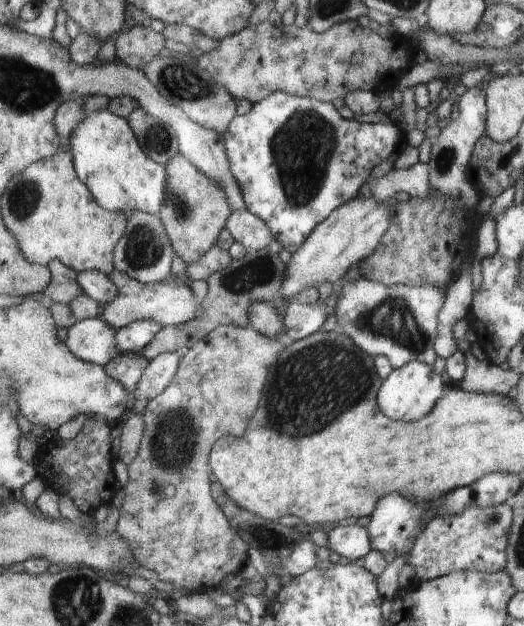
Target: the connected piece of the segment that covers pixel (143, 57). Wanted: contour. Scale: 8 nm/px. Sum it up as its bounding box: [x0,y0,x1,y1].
[115,25,163,70]

